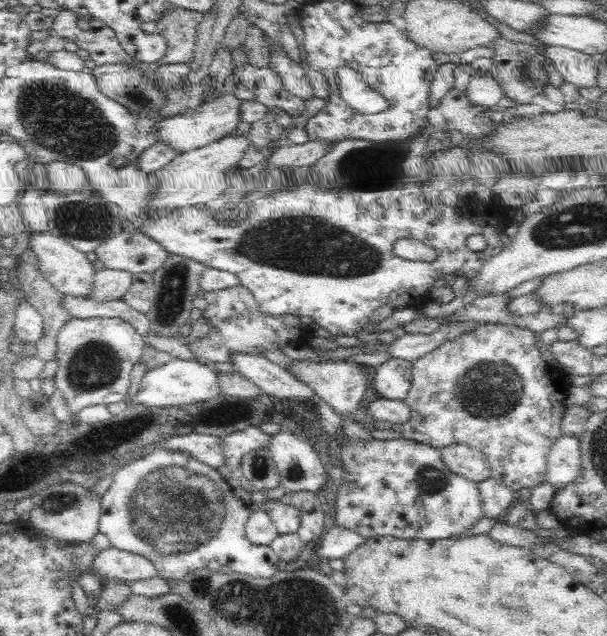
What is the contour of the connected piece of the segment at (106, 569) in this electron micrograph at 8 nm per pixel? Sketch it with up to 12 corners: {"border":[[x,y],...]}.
{"border":[[110,547],[92,571],[128,582],[159,576],[148,558]]}

